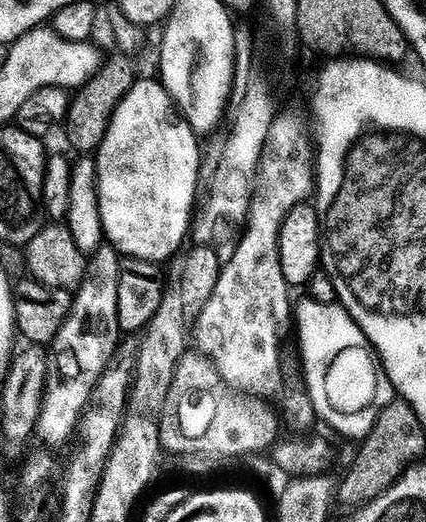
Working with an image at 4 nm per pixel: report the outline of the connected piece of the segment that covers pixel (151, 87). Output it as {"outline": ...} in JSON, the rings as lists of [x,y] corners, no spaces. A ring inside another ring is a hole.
{"outline":[[[139,80],[133,85],[113,114],[109,132],[95,154],[101,223],[108,245],[122,255],[165,264],[185,240],[187,242],[198,201],[202,149],[198,135],[193,133],[160,81]]]}

